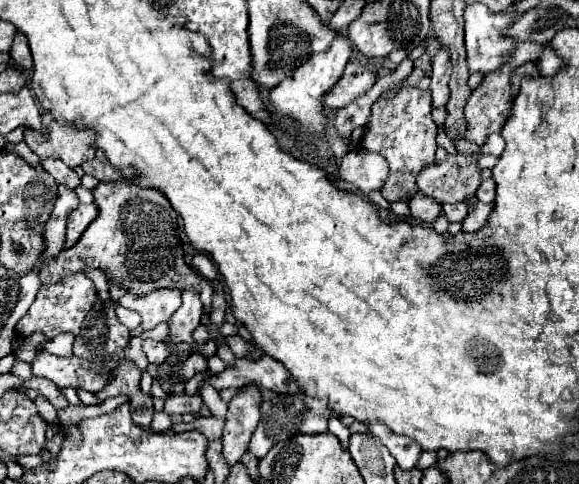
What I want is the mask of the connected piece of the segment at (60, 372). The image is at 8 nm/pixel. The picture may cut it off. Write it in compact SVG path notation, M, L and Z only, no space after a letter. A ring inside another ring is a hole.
M38 351L36 359L32 361L32 373L36 377L50 379L58 389L74 387L98 393L106 385L106 373L92 373L83 369L81 360L74 355L63 357L48 351Z

